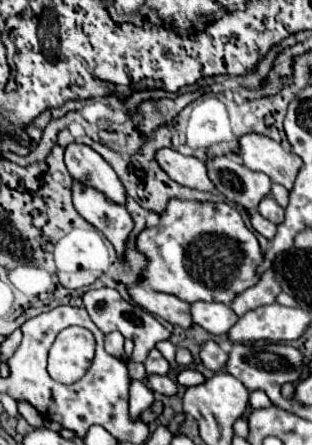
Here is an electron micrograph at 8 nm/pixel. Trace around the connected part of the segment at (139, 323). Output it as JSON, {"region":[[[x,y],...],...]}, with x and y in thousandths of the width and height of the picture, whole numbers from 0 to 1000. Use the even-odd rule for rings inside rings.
{"region":[[[330,645],[330,649],[292,649],[266,663],[266,685],[285,703],[285,712],[298,717],[298,726],[330,744],[330,748],[356,748],[356,744],[381,744],[394,748],[394,757],[426,762],[433,771],[433,789],[426,802],[433,811],[465,811],[465,793],[478,793],[478,784],[497,780],[503,766],[542,762],[542,744],[484,708],[471,703],[458,690],[401,676],[369,649]]]}

